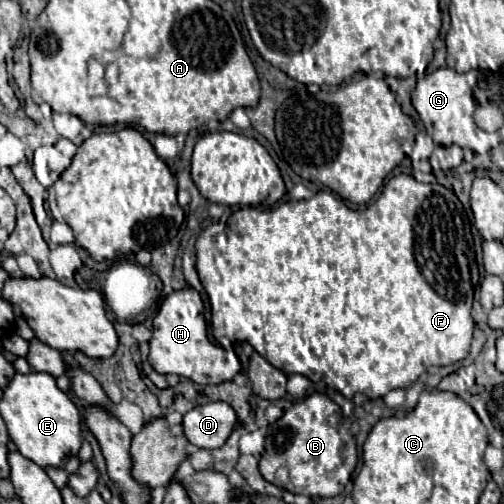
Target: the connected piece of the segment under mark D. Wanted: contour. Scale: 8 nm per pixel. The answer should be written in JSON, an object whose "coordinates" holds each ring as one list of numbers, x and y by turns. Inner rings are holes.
{"coordinates":[[225,401,197,405,183,415,187,439,203,449,221,447,237,423,237,413]]}

